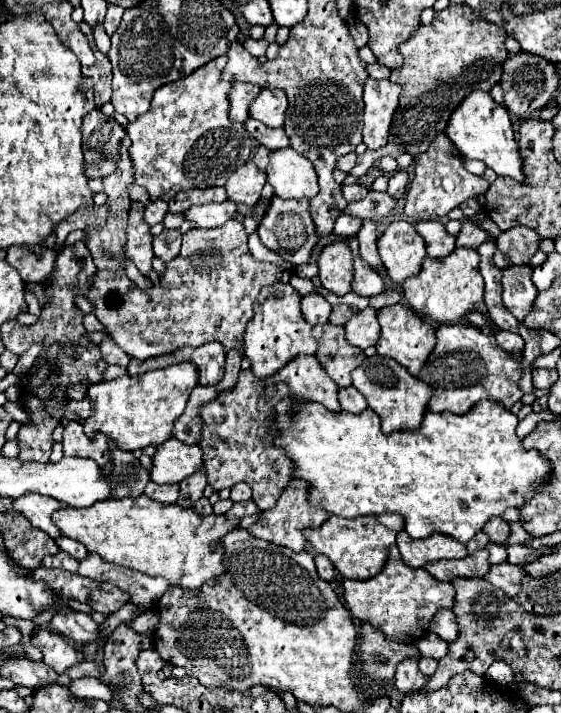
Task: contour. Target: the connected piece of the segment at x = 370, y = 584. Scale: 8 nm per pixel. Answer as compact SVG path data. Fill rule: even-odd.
M395 545L391 547L389 559L381 573L367 581L345 579L343 591L351 615L361 623L369 623L371 627L379 629L391 641L415 643L427 633L429 623L439 609L451 609L455 605L455 587L451 583L435 579L425 569L411 569L405 565Z

